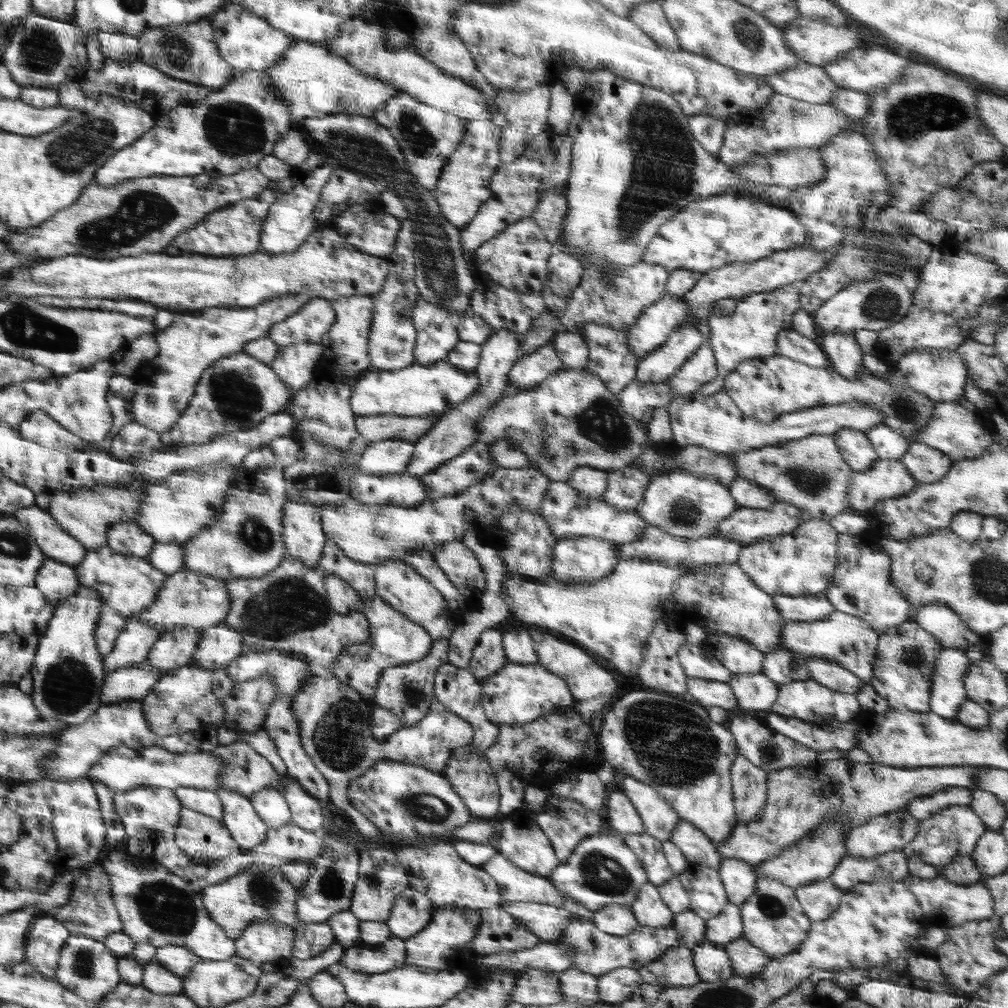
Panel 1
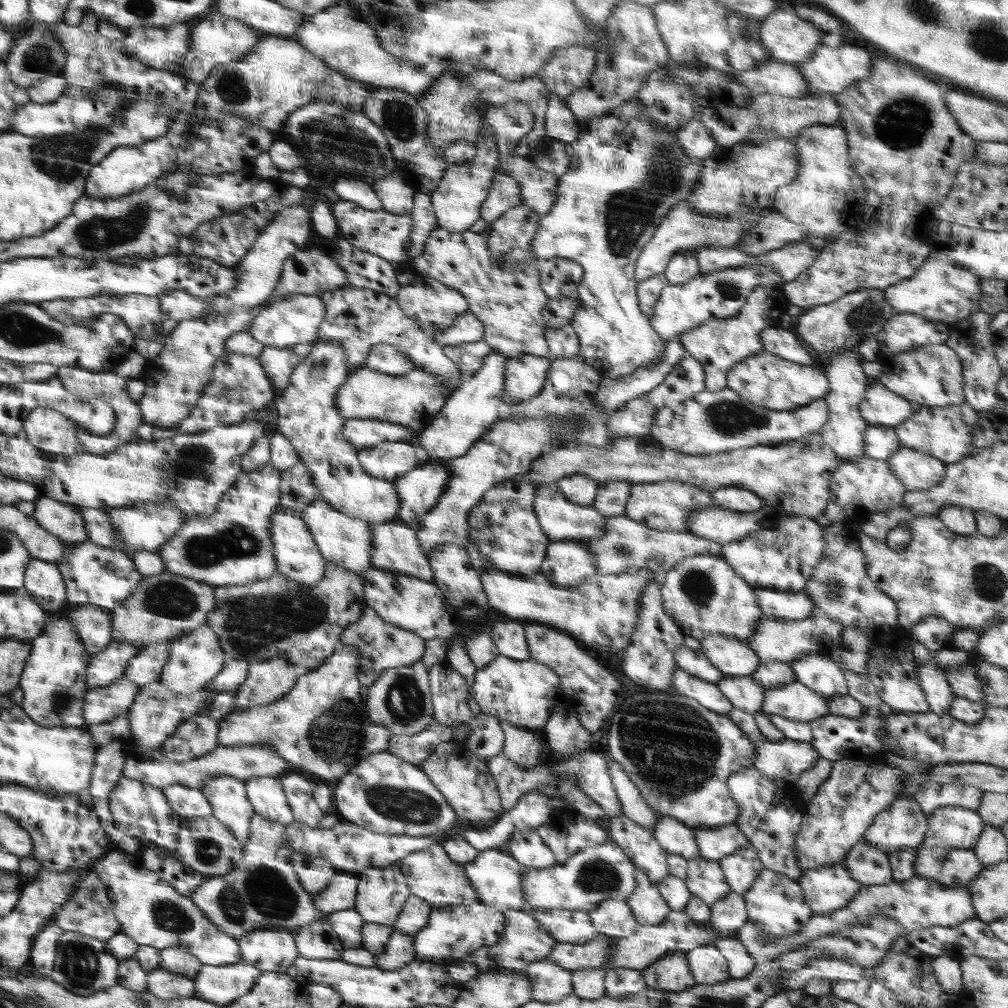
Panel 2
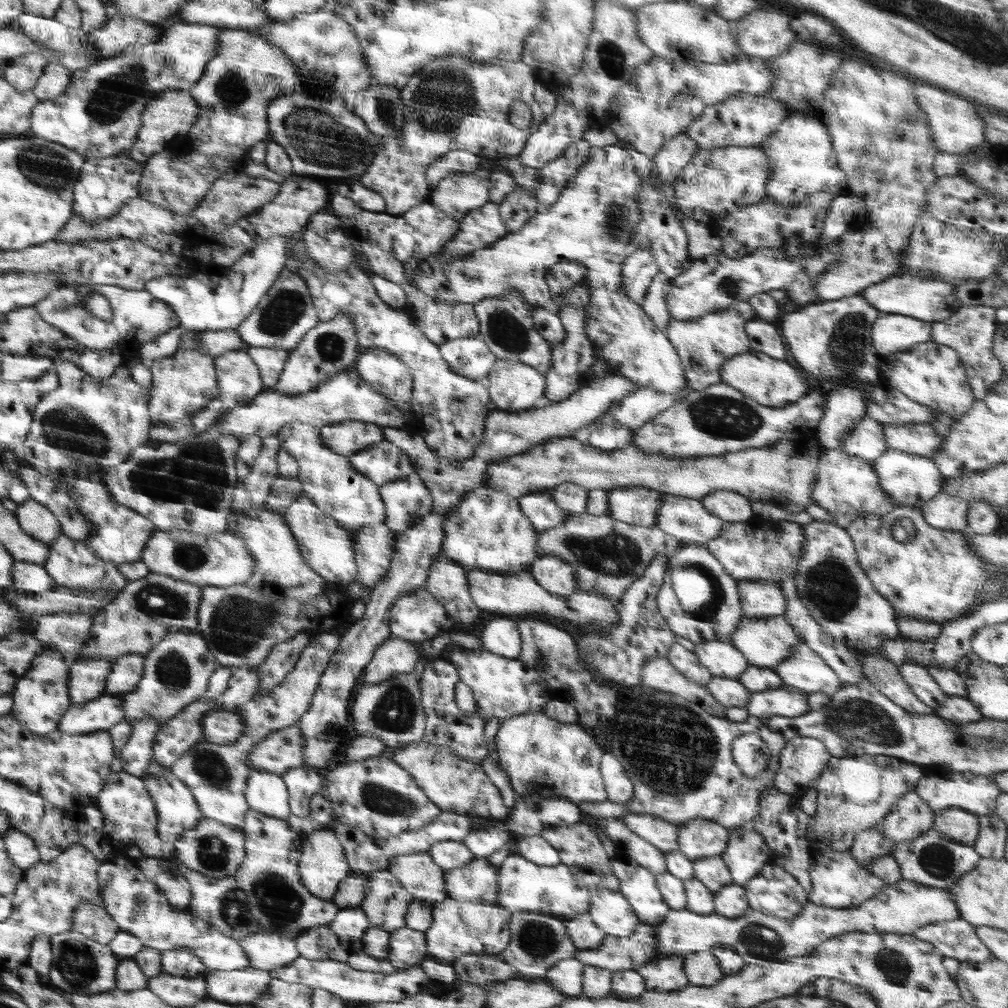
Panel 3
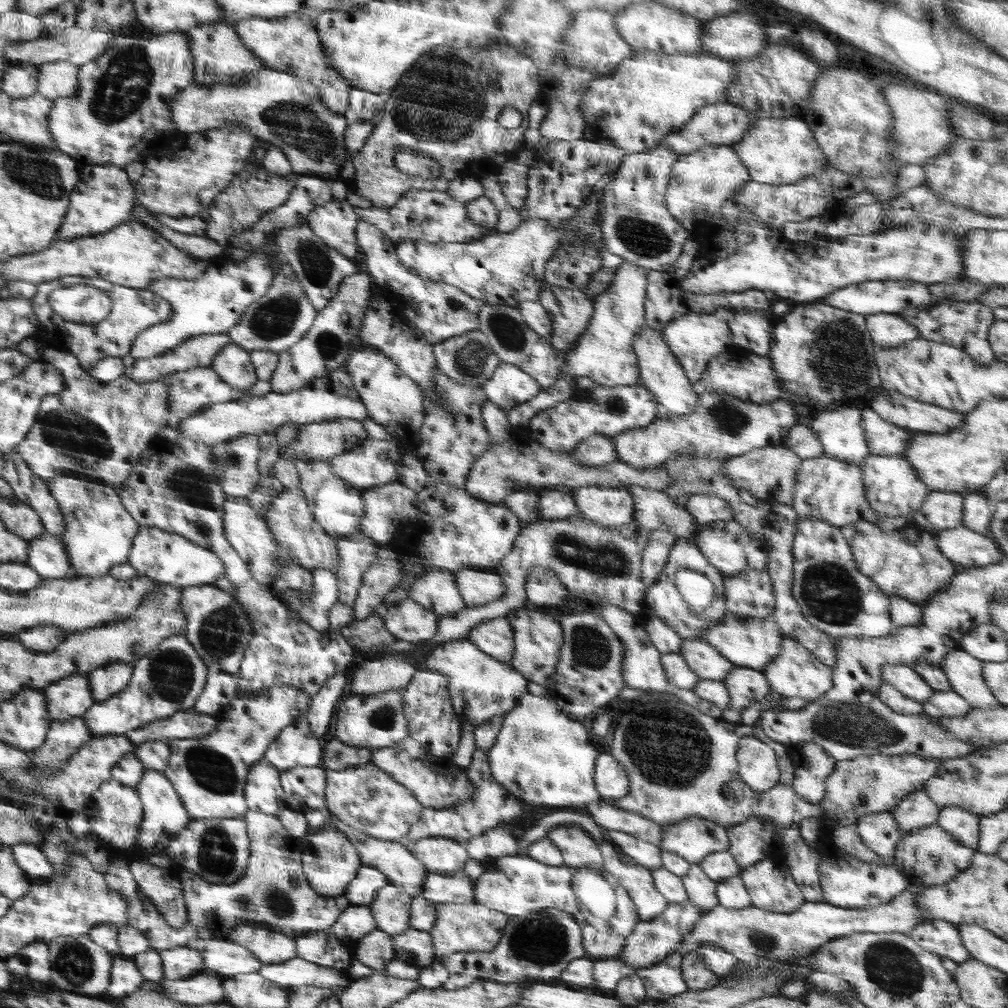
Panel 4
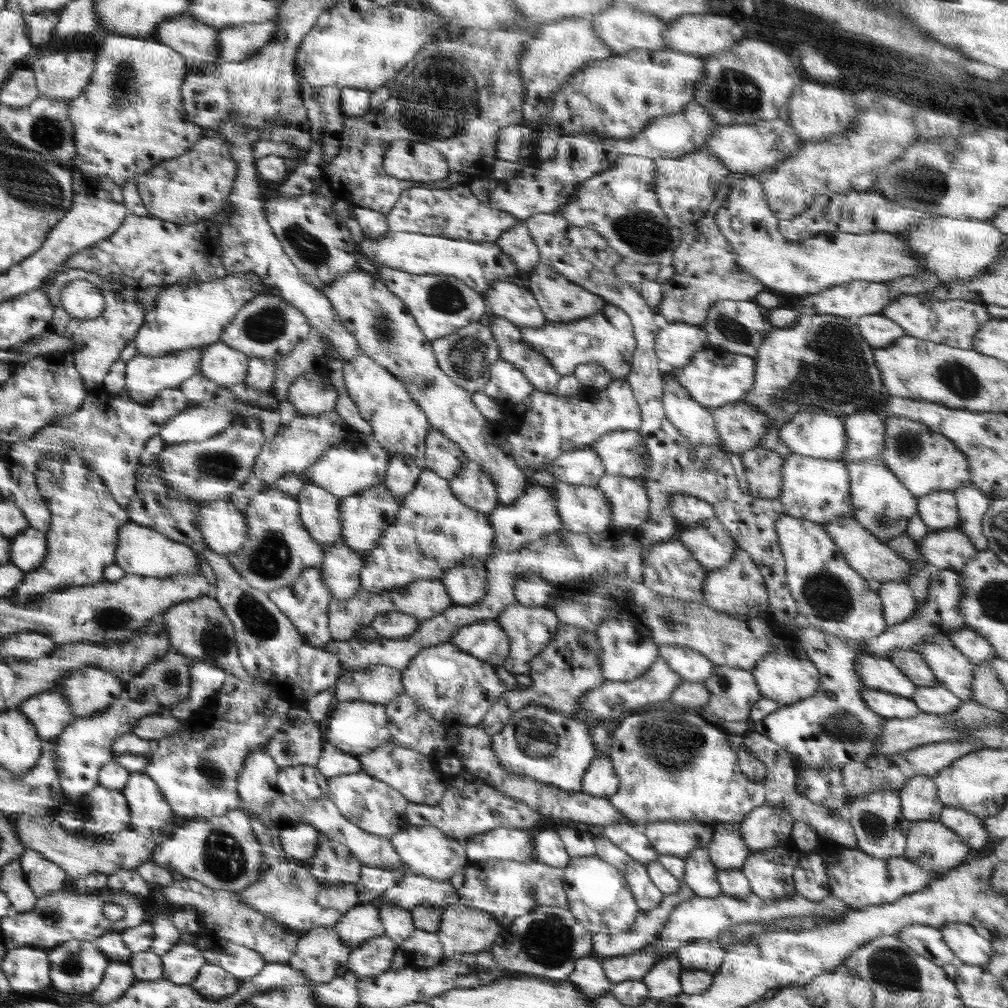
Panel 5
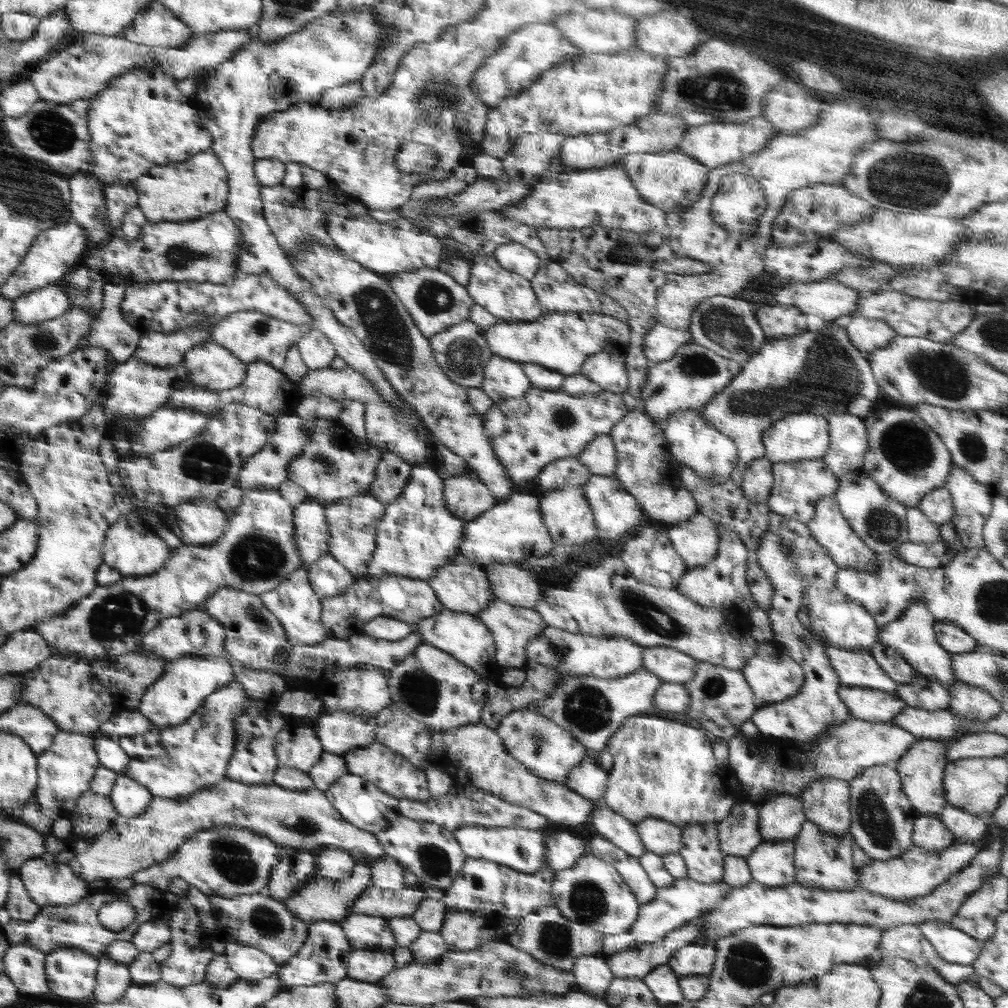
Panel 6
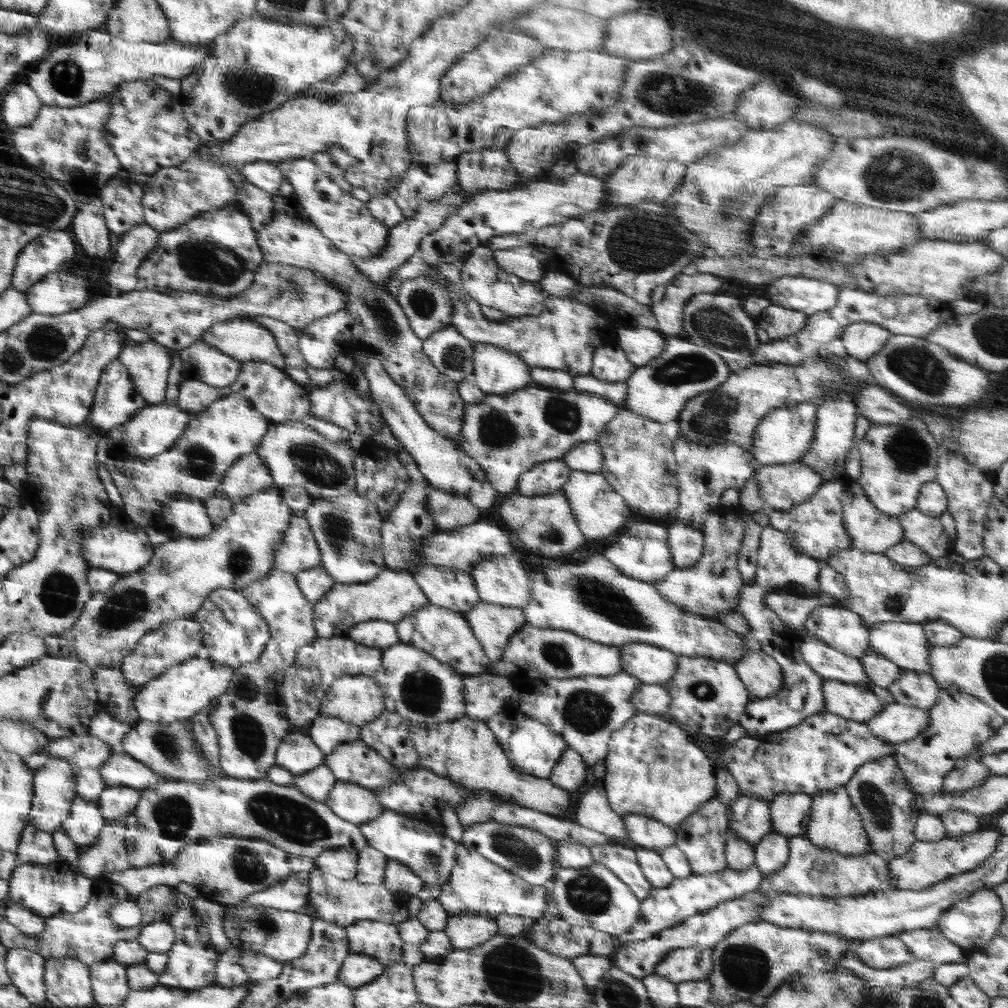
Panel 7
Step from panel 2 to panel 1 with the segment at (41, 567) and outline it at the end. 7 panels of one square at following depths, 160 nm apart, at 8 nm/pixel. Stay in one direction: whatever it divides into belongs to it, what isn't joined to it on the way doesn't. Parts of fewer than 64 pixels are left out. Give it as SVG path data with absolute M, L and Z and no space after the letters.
M47 558L34 585L56 606L80 588L78 571L72 565Z

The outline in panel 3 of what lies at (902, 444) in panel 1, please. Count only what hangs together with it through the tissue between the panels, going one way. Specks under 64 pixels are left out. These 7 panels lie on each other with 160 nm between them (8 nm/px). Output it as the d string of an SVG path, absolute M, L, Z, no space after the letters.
M864 416L860 424L856 424L856 430L852 430L844 438L841 448L850 456L873 462L888 450L884 439L884 425Z

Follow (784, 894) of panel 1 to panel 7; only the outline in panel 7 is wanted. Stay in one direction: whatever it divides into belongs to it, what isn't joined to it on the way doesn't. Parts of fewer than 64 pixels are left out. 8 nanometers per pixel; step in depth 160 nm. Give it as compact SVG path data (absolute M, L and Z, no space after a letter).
M772 830L757 842L754 854L754 865L760 870L761 878L768 878L772 873L780 872L780 868L787 863L789 837Z

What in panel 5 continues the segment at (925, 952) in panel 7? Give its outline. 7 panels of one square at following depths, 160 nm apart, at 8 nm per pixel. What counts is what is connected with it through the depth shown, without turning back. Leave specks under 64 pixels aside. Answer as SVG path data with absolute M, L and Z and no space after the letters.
M946 923L938 927L944 943L954 953L957 962L986 965L994 956L992 942L977 934L972 925L966 923Z

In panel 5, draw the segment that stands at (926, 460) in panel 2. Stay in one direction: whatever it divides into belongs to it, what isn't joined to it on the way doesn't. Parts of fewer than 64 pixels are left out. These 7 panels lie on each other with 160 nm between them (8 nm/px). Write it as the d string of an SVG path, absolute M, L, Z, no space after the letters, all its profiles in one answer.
M879 456L847 465L850 474L850 496L853 519L872 536L887 544L890 540L906 534L909 519L917 513L917 500L902 481L884 465Z

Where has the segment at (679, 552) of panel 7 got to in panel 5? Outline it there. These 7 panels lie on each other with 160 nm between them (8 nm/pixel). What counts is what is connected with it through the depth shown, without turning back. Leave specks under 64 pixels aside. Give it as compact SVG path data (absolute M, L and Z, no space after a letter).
M715 516L696 526L684 526L679 542L710 570L726 566L740 549Z

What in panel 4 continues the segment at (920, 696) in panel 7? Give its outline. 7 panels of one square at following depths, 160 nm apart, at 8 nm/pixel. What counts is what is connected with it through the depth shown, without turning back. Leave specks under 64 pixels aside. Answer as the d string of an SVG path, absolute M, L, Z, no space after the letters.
M934 691L928 700L922 702L923 712L932 717L961 717L973 707L957 692Z

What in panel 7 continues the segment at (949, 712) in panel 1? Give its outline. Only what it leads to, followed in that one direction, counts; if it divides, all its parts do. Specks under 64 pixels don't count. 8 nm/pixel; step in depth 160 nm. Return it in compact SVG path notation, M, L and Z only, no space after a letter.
M805 635L800 650L804 662L824 679L845 683L869 682L859 658L848 656L821 640Z

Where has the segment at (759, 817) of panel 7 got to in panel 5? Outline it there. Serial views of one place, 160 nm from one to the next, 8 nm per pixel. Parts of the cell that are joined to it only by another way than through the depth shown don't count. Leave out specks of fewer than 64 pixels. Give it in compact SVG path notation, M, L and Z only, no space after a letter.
M717 823L711 843L707 846L717 872L738 870L748 858L749 850L740 834L740 823Z

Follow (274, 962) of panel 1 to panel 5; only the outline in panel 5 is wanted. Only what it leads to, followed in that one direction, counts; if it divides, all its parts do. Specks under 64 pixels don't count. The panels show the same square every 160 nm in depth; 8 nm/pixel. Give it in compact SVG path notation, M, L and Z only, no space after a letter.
M184 878L180 882L172 880L168 885L164 885L162 895L178 909L194 907L199 910L201 925L208 929L212 936L254 949L268 963L288 962L298 951L301 935L299 932L262 916L260 912L256 912L250 906L246 906L244 902L240 902L234 893L211 890L200 882Z

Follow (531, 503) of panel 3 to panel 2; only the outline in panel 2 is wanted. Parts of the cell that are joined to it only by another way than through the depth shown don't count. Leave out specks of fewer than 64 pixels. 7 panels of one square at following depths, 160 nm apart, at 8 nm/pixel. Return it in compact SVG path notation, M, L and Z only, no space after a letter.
M556 483L544 484L535 492L533 511L536 513L542 528L542 533L550 540L582 540L584 538L598 538L606 532L608 516L600 514L593 505L582 506L566 500Z

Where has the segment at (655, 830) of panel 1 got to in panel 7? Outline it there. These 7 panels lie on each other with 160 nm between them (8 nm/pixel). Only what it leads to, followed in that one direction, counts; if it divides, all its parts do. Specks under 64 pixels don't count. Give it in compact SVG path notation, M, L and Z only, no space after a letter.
M568 747L547 779L564 790L574 792L578 788L589 788L592 785L589 782L588 774L590 772L588 772L588 766L583 758Z

